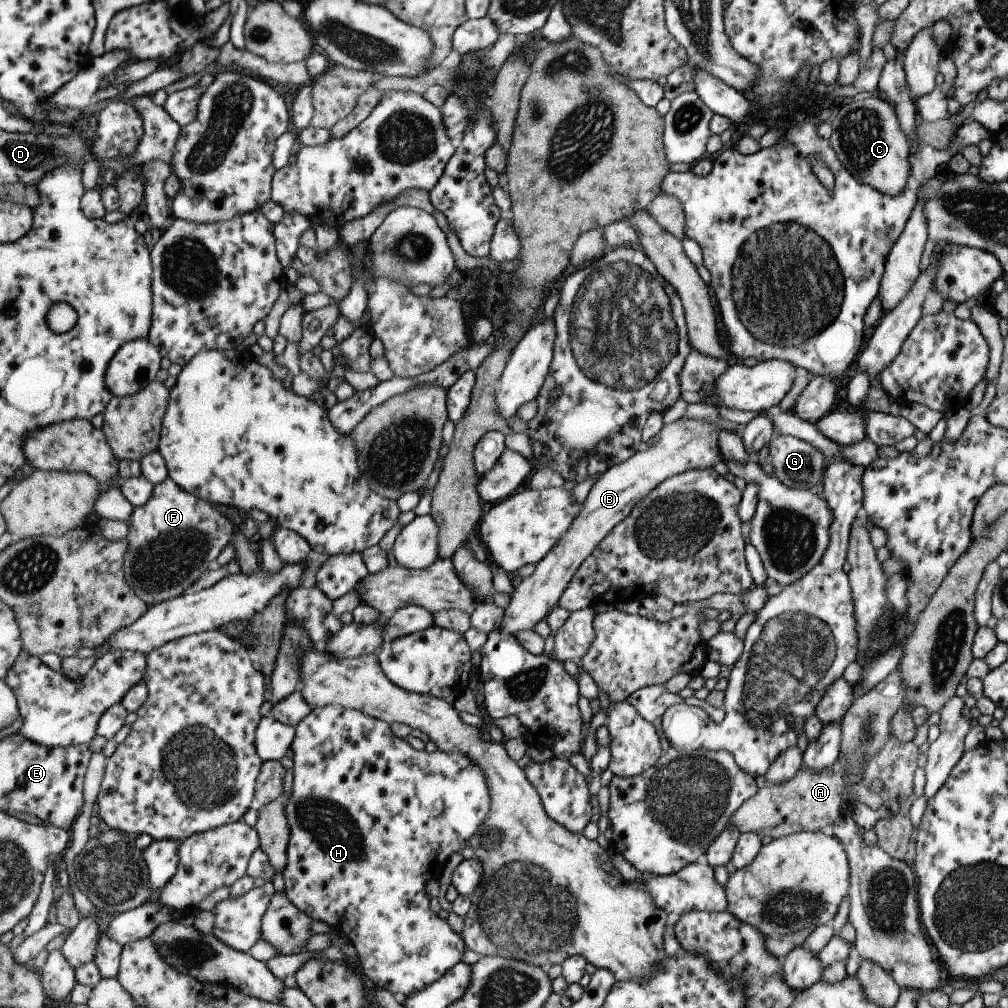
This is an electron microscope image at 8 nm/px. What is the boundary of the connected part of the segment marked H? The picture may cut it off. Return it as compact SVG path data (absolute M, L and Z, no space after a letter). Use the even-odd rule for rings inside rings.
M325 705L311 709L311 714L297 726L297 733L290 756L294 762L294 784L291 796L286 804L287 818L291 829L291 840L287 851L288 863L284 874L286 889L284 892L313 920L325 922L337 932L342 932L351 942L356 952L355 960L363 974L372 982L373 988L385 989L395 997L403 999L418 993L421 989L435 982L454 964L461 960L466 948L460 934L455 933L437 913L429 910L429 896L425 893L425 884L440 877L445 860L450 854L460 853L468 844L471 834L486 817L490 807L490 798L483 773L472 764L465 755L446 753L437 749L434 752L417 751L399 738L382 720L371 718L362 711L344 709L340 706Z

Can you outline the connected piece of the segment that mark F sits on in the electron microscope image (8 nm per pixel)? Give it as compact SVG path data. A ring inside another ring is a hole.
M167 477L165 482L154 485L150 499L135 508L130 521L128 537L129 546L124 560L124 571L128 583L149 606L158 605L183 595L199 578L209 571L211 562L217 561L219 555L235 537L233 524L225 514L221 514L213 503L197 498L179 486L175 479Z

